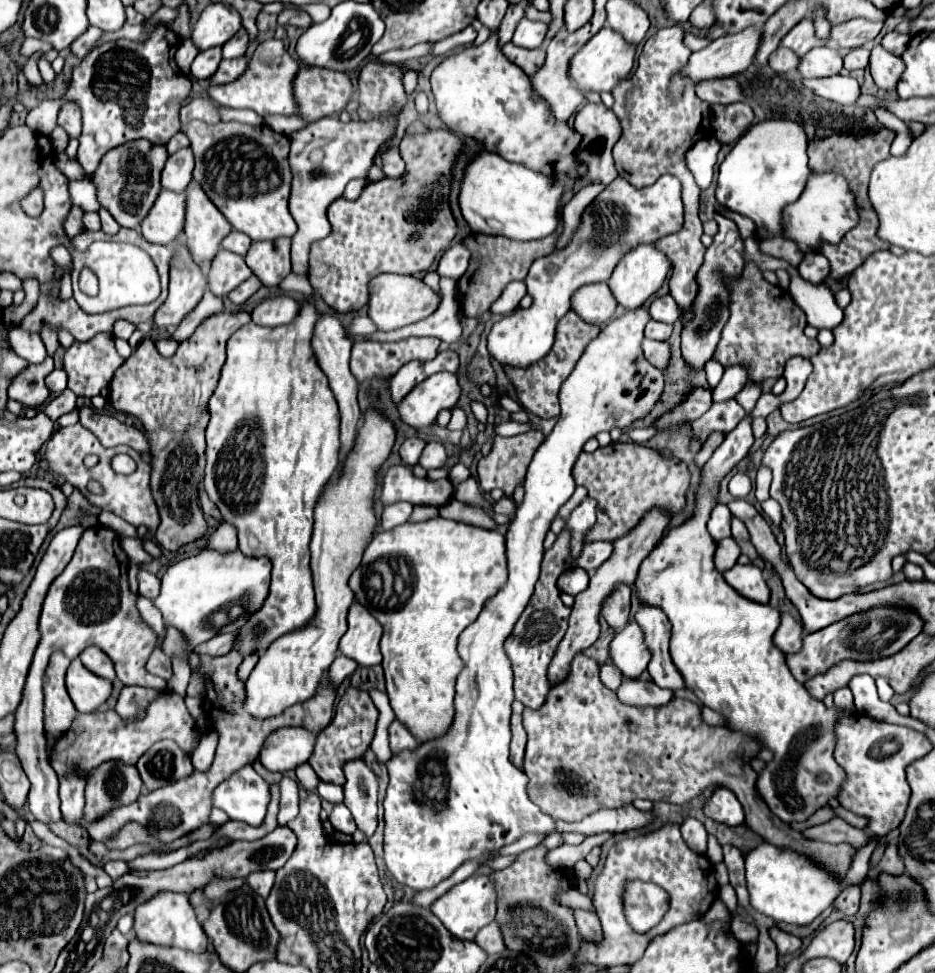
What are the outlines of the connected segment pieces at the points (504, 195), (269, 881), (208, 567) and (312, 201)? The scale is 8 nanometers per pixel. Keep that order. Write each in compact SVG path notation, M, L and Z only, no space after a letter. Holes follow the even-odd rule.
M483 152L467 166L459 206L473 232L525 242L545 238L557 230L563 192L565 186L557 178L529 170L523 164L507 162L493 152Z
M271 870L255 872L255 874L251 874L251 876L247 878L247 882L249 882L249 886L251 886L257 894L261 894L263 898L267 898L269 892L271 892L271 888L273 888L273 884L275 884L275 872L271 872Z
M201 550L199 554L173 562L165 568L161 578L161 592L153 600L153 604L155 608L161 610L165 626L173 626L183 634L187 650L191 652L195 646L211 640L217 634L235 632L241 626L241 622L245 622L251 616L251 612L255 614L255 610L259 610L263 598L269 594L269 582L271 582L269 558L247 558L239 550L235 554L215 554L215 550ZM213 614L217 614L217 618L211 622Z
M321 118L317 122L311 122L307 128L293 132L291 134L291 154L289 154L289 164L293 170L293 188L291 188L291 200L289 200L289 212L293 220L297 222L297 234L291 240L291 264L293 264L293 274L307 276L309 270L309 248L313 242L329 236L331 224L325 216L329 204L339 198L345 190L345 184L353 178L365 178L369 166L373 164L373 156L377 150L391 140L395 132L395 118L387 120L371 120L371 122L347 122L343 124L339 118Z

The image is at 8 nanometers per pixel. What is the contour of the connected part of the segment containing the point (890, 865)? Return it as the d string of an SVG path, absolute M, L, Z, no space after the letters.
M889 844L889 846L887 846L887 850L885 850L881 862L879 862L879 866L875 866L875 868L871 870L871 878L873 878L873 880L879 876L879 870L887 870L887 872L891 872L891 874L903 874L905 866L903 866L903 860L901 860L895 844Z

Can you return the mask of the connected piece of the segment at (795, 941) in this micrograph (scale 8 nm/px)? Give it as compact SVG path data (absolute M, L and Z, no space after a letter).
M771 926L771 928L769 928L769 936L773 938L773 942L777 944L777 950L779 950L781 954L791 954L793 950L799 950L799 948L801 948L801 940L799 940L797 936L787 934L787 932L783 932L783 930L777 928L777 926Z

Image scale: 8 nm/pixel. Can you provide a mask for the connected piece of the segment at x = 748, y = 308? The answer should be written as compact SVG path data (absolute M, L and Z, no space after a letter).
M753 264L745 266L743 276L731 284L731 292L731 316L713 354L723 366L749 366L749 376L755 382L761 382L765 378L779 378L791 356L811 358L819 352L819 342L809 340L803 334L803 328L807 326L803 310L793 302L785 288L769 284Z

